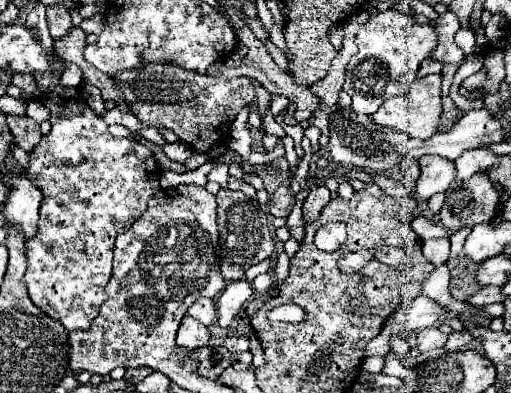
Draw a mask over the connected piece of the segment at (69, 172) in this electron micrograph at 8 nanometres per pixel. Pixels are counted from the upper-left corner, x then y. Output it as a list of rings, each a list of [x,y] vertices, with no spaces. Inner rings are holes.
[[[58,71],[32,73],[32,77],[38,87],[38,95],[22,91],[20,99],[24,103],[40,99],[50,109],[52,129],[40,139],[36,151],[30,153],[32,167],[28,167],[28,177],[42,191],[44,199],[36,235],[26,243],[28,271],[24,279],[32,303],[48,317],[60,321],[68,331],[88,329],[106,299],[104,289],[112,277],[112,251],[116,235],[126,231],[144,213],[148,199],[160,191],[160,169],[148,147],[138,141],[110,135],[108,123],[104,123],[102,117],[88,107],[84,91],[80,91],[82,87],[62,87],[62,73]]]

